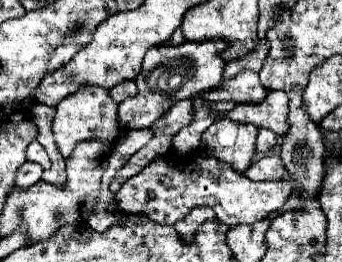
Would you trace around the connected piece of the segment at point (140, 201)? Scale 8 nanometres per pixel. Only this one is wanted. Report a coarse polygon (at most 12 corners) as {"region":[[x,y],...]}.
{"region":[[159,156],[115,194],[157,224],[211,206],[253,224],[297,192],[253,182],[209,156],[181,170]]}

